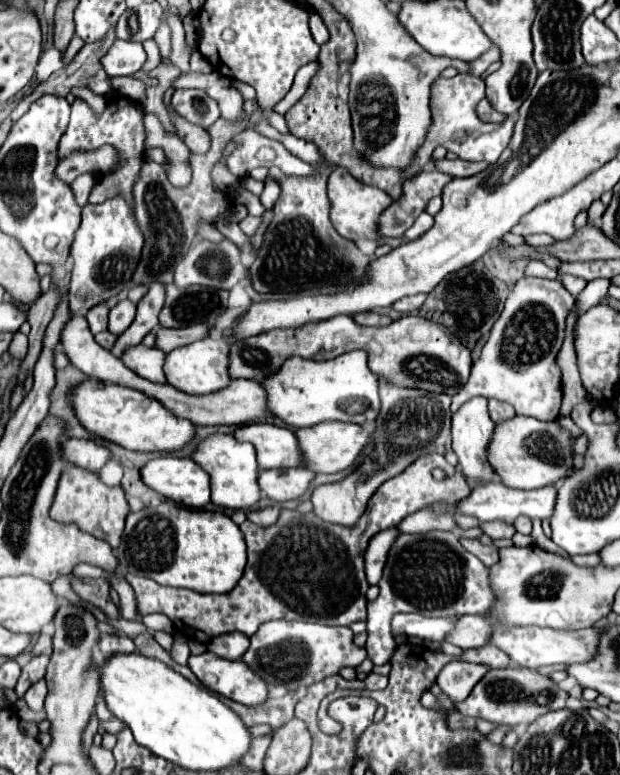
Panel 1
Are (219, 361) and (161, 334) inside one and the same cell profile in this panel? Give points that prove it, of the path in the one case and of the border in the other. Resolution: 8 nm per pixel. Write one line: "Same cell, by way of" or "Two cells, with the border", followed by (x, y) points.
Two cells, with the border (167, 353), (172, 352), (175, 348), (186, 346), (191, 342), (196, 342), (197, 340), (209, 336)

